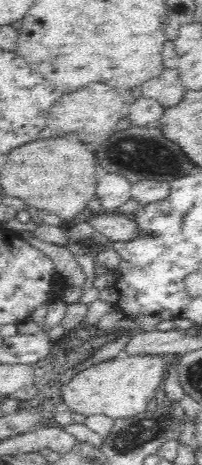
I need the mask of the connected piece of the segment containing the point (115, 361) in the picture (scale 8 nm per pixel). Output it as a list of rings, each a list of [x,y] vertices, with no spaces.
[[[120,355],[95,364],[72,376],[62,385],[60,398],[70,412],[86,416],[104,414],[114,420],[128,421],[146,410],[146,404],[156,396],[158,386],[167,376],[169,358],[163,355]]]

